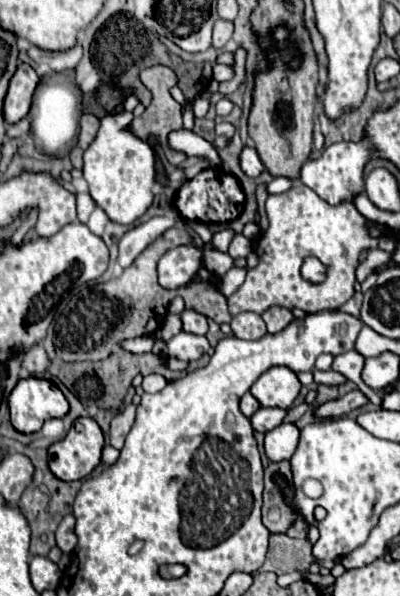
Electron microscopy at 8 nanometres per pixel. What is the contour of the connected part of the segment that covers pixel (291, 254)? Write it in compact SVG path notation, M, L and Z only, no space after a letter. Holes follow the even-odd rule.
M297 180L289 192L267 198L267 218L269 228L255 242L259 264L247 268L245 282L227 298L229 312L233 316L247 310L263 314L271 306L319 312L343 306L353 296L355 268L359 266L361 252L377 246L377 238L367 236L365 218L357 212L353 202L329 206L315 190ZM307 256L317 256L327 266L323 284L309 284L301 278L299 268Z

